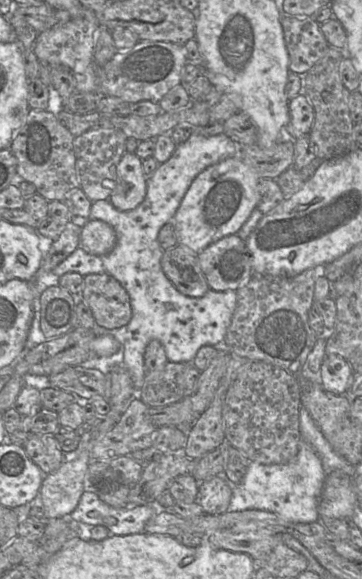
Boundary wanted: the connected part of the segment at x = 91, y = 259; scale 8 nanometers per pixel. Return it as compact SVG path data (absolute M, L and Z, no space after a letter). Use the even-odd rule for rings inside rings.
M192 132L190 137L177 145L172 156L163 164L158 165L154 174L147 180L146 196L144 201L130 211L117 210L108 200L95 201L91 204L89 220L100 220L110 225L116 233L116 245L107 255L92 255L78 247L64 261L57 265L52 275L56 277L53 283L69 272L77 272L83 277L90 274L107 273L113 276L126 290L130 298L132 315L129 323L119 330L105 330L95 328L96 334L111 334L121 344L124 352L122 365L127 369L133 382L134 389L138 392L144 384L144 354L151 340L158 340L164 347L167 360L176 363L189 363L195 358L197 351L203 346L220 347L223 345L227 330L230 326L237 305L237 291L214 291L209 289L204 296L199 298L189 297L180 293L161 268L163 249L158 242L161 228L173 218L178 210L188 188L193 180L207 167L219 163L230 157L238 157L238 146L225 134L202 136Z

